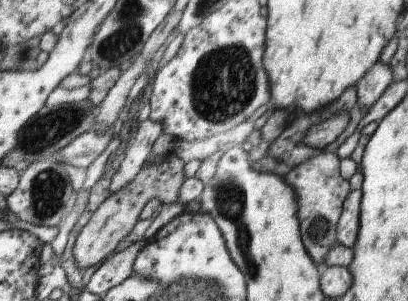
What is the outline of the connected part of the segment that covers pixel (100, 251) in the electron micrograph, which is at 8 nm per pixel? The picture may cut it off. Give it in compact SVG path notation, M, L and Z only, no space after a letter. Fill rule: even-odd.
M173 150L166 153L159 165L149 167L150 164L145 161L141 171L135 175L135 179L125 189L109 195L89 218L87 225L79 232L79 237L73 247L75 265L86 270L93 265L99 265L101 261L105 261L111 254L114 254L123 244L123 237L129 235L135 223L139 221L143 207L151 199L159 198L163 204L181 203L179 190L187 179L183 169L185 164L185 161L179 158Z

